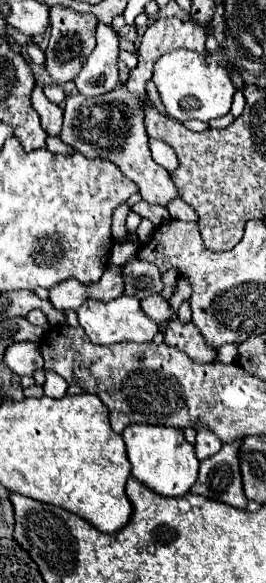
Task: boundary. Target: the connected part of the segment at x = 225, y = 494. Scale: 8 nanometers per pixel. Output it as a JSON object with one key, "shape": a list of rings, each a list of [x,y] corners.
{"shape":[[[242,440],[222,444],[218,454],[200,462],[200,476],[190,492],[230,504],[234,508],[246,508],[248,500],[242,490],[242,472],[238,458],[240,446]]]}

